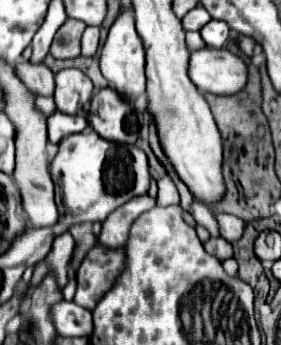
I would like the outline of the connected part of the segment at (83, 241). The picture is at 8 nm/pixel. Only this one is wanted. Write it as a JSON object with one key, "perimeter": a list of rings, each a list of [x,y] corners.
{"perimeter":[[[81,225],[81,235],[79,235],[77,241],[75,241],[75,251],[73,251],[73,257],[71,257],[69,267],[67,267],[67,275],[69,275],[69,279],[75,277],[77,269],[81,267],[83,259],[87,257],[87,253],[95,247],[95,243],[97,243],[97,237],[93,235],[91,225]]]}

